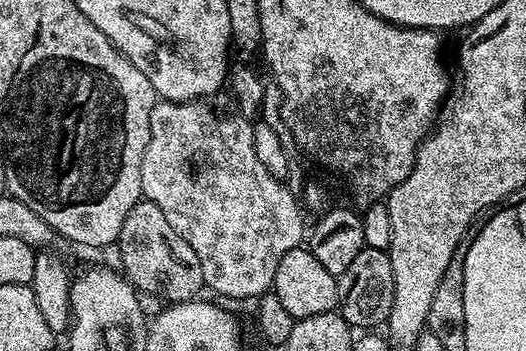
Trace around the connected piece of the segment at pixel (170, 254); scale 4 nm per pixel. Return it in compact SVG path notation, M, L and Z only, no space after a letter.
M140 201L137 205L133 205L133 209L129 209L129 213L125 217L125 225L121 225L121 233L117 240L118 247L119 259L123 262L122 274L126 275L127 280L135 286L135 290L144 296L156 295L157 298L164 299L162 301L164 304L170 305L190 303L200 294L199 290L204 290L201 261L197 261L197 253L193 253L189 241L185 241L185 237L181 237L181 233L177 233L177 229L173 229L173 225L169 225L165 213L161 213L161 209L157 209L157 205Z

